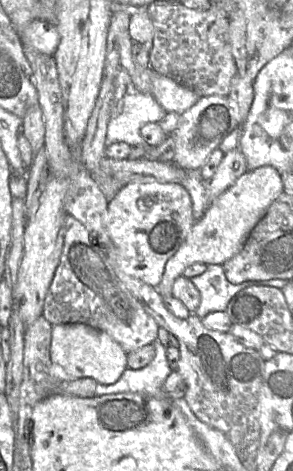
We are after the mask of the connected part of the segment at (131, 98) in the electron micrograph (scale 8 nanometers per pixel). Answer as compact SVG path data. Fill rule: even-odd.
M121 69L114 80L115 93L111 118L108 123L106 143L107 146L117 142L124 142L132 147L142 147L145 151L149 146L141 137L140 129L149 122L163 120L167 113L149 93L142 93L135 87L132 78L125 69Z

